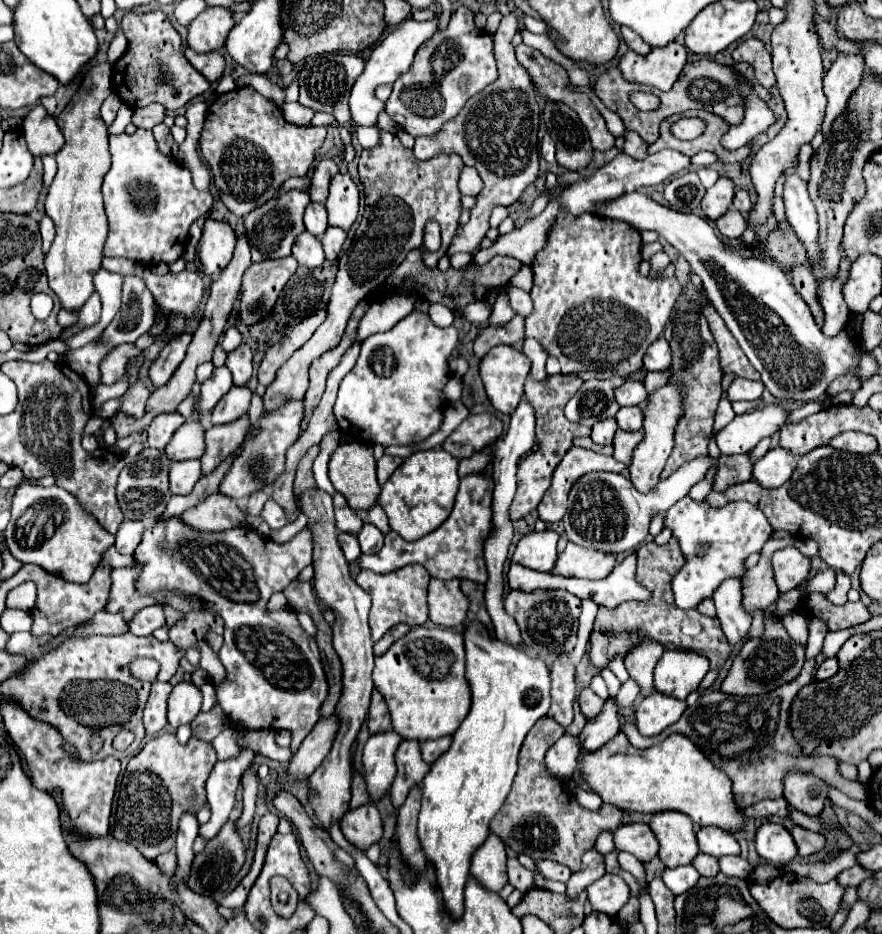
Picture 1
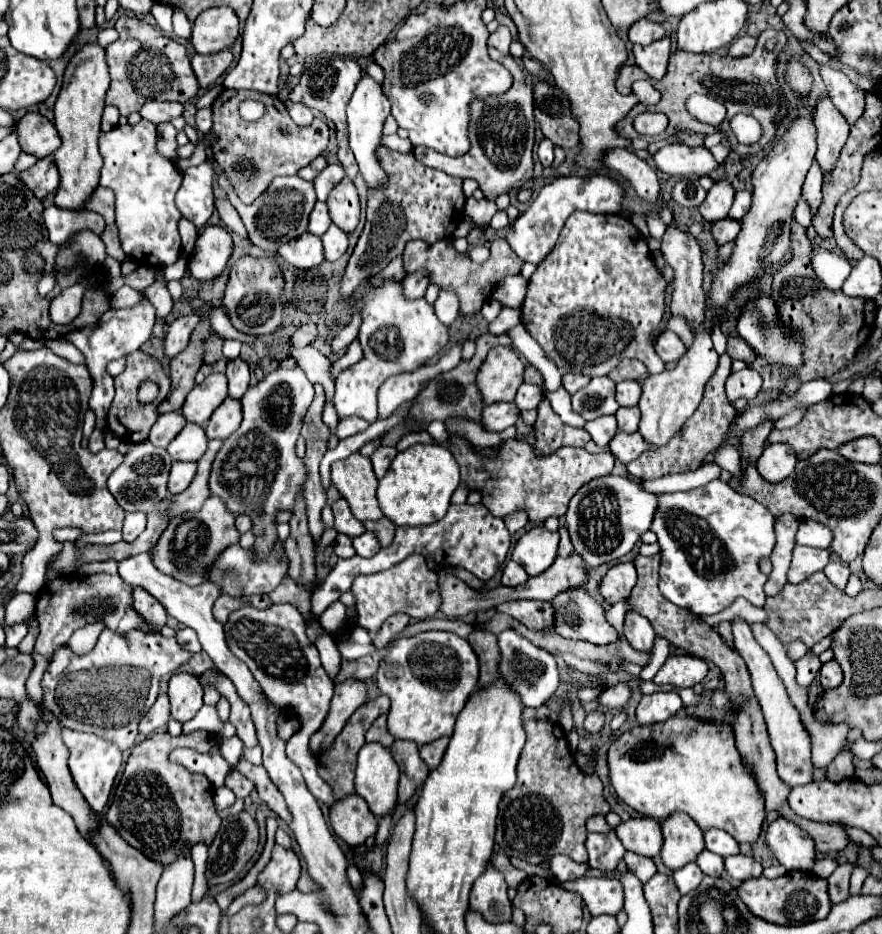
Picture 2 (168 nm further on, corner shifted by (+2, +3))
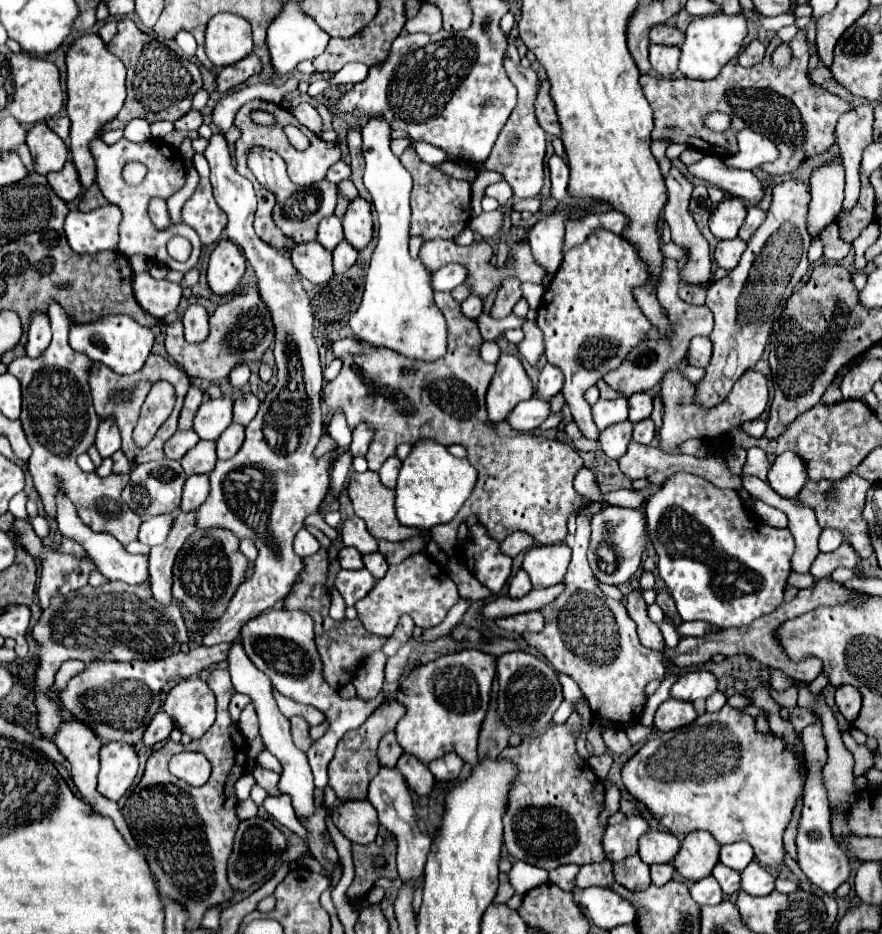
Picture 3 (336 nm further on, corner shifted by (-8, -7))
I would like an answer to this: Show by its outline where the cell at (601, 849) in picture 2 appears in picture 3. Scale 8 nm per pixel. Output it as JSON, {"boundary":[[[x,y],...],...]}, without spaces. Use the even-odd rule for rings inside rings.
{"boundary":[[[641,813],[627,815],[619,825],[609,825],[603,835],[603,849],[607,857],[617,863],[619,859],[625,859],[627,855],[637,853],[637,841],[643,833],[647,833],[651,827]]]}

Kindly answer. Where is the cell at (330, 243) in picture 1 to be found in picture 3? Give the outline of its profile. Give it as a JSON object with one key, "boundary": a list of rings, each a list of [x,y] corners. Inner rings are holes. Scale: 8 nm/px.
{"boundary":[[[341,241],[333,251],[333,267],[337,275],[343,275],[357,261],[357,249],[347,241]]]}

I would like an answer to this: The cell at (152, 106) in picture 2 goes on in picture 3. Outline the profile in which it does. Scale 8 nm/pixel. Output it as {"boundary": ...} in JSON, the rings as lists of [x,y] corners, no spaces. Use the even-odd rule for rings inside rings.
{"boundary":[[[191,109],[187,115],[183,115],[181,119],[175,121],[175,129],[179,129],[179,131],[197,131],[201,127],[201,123],[203,123],[201,113]]]}

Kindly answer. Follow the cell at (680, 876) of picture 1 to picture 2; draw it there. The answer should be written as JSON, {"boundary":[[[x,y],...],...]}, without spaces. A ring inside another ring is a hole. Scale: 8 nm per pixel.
{"boundary":[[[689,863],[689,865],[673,871],[673,881],[675,881],[677,889],[681,891],[681,895],[693,891],[701,883],[701,879],[703,879],[703,873],[697,867],[697,863]]]}

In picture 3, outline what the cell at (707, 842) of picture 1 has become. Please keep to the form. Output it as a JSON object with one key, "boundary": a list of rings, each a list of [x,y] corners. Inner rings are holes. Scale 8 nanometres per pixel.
{"boundary":[[[737,841],[721,847],[721,863],[735,871],[743,871],[753,861],[753,857],[755,857],[753,847],[745,841]]]}

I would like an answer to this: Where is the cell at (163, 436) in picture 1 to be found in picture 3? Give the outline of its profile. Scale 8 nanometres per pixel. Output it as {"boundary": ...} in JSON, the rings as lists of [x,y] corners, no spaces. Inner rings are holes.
{"boundary":[[[189,429],[189,431],[177,431],[167,443],[165,443],[165,457],[167,459],[181,459],[191,447],[195,447],[199,441],[199,435]]]}

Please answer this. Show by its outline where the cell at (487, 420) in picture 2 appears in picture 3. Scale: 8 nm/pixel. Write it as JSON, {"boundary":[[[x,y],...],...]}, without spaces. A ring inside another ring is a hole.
{"boundary":[[[531,397],[529,401],[519,403],[511,415],[507,417],[509,425],[521,433],[531,433],[535,429],[539,429],[539,425],[551,415],[549,409],[549,401],[539,399],[539,397]]]}

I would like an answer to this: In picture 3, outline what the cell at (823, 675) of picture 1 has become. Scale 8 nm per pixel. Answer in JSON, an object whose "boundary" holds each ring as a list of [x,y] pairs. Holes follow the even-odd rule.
{"boundary":[[[841,685],[835,693],[835,701],[837,701],[837,707],[839,711],[843,713],[843,717],[847,719],[849,727],[853,727],[853,721],[857,719],[859,715],[859,709],[861,709],[861,693],[851,687],[851,685]]]}

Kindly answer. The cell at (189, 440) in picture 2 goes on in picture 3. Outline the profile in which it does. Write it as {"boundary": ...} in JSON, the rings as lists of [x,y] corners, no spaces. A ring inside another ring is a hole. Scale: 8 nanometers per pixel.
{"boundary":[[[199,441],[187,455],[181,459],[181,465],[187,475],[199,475],[199,473],[211,473],[217,463],[215,455],[215,443],[211,441]]]}

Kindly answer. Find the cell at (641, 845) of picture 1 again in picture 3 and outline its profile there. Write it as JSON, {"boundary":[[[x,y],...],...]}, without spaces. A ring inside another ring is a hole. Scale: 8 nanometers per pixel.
{"boundary":[[[649,831],[639,839],[639,857],[653,863],[671,863],[681,847],[681,841],[667,831]]]}

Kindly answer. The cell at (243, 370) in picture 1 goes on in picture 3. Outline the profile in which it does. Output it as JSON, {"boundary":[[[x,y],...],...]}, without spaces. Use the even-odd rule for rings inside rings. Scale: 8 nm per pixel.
{"boundary":[[[245,393],[233,405],[233,423],[247,427],[257,415],[257,409],[259,409],[259,399],[253,393]]]}

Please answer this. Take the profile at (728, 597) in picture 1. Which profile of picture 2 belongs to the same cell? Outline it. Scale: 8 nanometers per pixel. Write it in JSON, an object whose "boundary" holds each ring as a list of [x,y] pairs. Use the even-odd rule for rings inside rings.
{"boundary":[[[735,617],[731,621],[731,631],[733,631],[733,647],[735,651],[743,657],[749,673],[751,673],[751,683],[755,697],[759,699],[759,705],[765,715],[765,723],[769,729],[769,739],[771,747],[777,755],[777,773],[779,779],[785,781],[789,787],[799,787],[805,783],[813,781],[813,765],[811,765],[811,739],[809,733],[805,731],[803,723],[799,721],[799,711],[791,705],[785,685],[779,679],[769,655],[759,647],[759,643],[753,639],[753,633],[749,629],[749,623],[741,617]]]}

